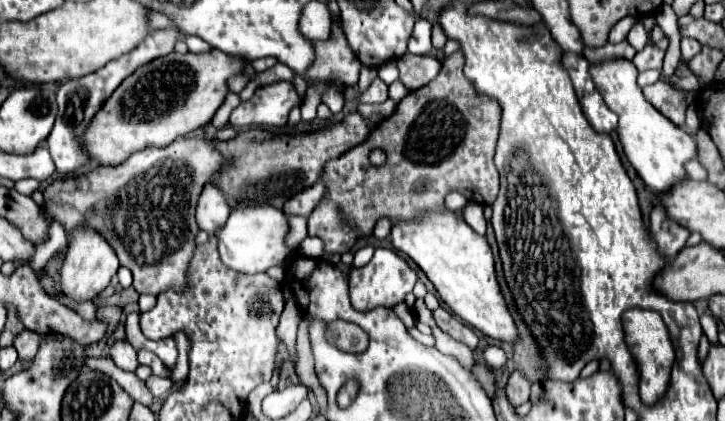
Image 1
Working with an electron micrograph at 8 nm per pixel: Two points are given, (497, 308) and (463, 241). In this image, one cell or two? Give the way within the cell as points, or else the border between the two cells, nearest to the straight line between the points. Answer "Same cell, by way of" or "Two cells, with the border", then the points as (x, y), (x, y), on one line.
Same cell, by way of (487, 289)

